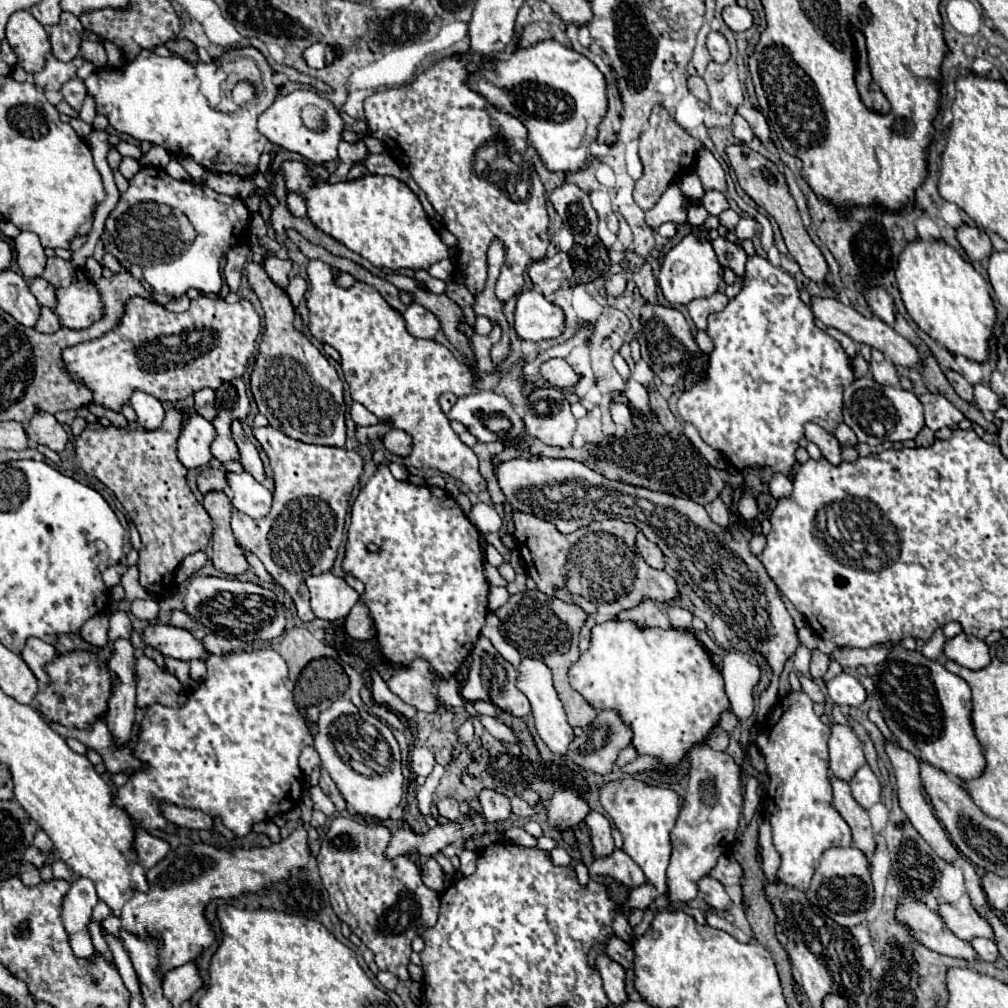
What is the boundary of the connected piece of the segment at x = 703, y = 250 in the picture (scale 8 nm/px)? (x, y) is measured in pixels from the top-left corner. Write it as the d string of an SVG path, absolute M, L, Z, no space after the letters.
M688 234L686 238L682 238L682 242L676 244L666 254L664 264L660 268L658 284L660 284L664 298L672 306L680 306L680 304L688 306L696 298L710 298L712 294L716 294L718 284L720 284L720 264L716 260L716 254L714 254L710 242L704 242L704 240L696 238L694 234Z

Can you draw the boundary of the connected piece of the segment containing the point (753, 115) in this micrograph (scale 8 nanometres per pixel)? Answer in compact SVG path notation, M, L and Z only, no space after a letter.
M740 106L740 108L737 108L737 112L750 124L750 128L752 128L754 134L756 134L756 138L758 138L762 144L768 144L768 142L770 142L770 128L768 128L768 122L766 122L766 118L764 118L756 108Z

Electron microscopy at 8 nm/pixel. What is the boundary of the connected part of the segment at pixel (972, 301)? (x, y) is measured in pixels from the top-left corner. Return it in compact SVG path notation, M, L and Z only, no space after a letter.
M944 240L908 242L898 256L896 280L910 318L952 354L984 362L996 310L986 280Z

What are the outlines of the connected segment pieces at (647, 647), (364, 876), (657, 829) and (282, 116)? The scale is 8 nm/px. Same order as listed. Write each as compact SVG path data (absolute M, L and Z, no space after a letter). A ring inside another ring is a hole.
M604 622L592 628L590 648L568 672L570 686L594 708L612 710L632 730L630 746L636 748L638 756L650 754L658 762L656 770L672 774L682 758L696 746L706 742L712 728L718 726L720 714L730 710L730 702L724 694L722 674L712 662L710 652L696 638L694 628L638 628L634 622Z
M338 816L332 820L318 854L318 870L324 888L330 894L336 916L346 922L352 932L374 952L380 970L396 974L400 980L410 980L410 944L412 938L438 920L438 894L424 886L416 864L410 858L386 860L384 848L390 842L390 830L378 824L360 824ZM342 890L352 914L342 914L334 900L334 892Z
M624 778L606 784L600 790L600 802L614 826L624 838L622 850L642 868L646 880L660 892L666 892L666 868L670 862L670 830L674 828L678 808L678 794L668 788L646 786L634 778Z
M296 90L288 96L278 96L274 104L268 110L264 110L258 118L258 132L264 134L272 144L278 144L290 152L298 152L314 164L322 164L322 162L326 164L338 158L336 148L338 142L342 140L342 130L344 130L344 122L338 116L338 110L326 98L318 96L314 90ZM306 108L320 110L320 118L314 128L310 128L302 116Z

